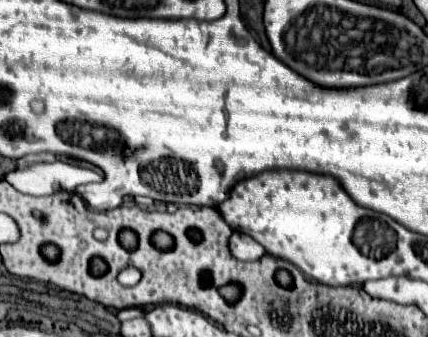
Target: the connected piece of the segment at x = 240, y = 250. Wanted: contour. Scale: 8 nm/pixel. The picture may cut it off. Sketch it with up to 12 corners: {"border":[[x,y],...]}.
{"border":[[235,232],[231,252],[237,260],[259,260],[265,250],[249,236]]}

